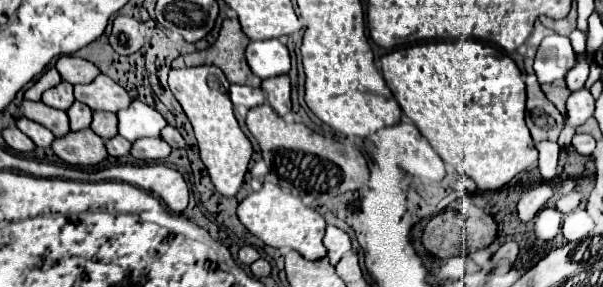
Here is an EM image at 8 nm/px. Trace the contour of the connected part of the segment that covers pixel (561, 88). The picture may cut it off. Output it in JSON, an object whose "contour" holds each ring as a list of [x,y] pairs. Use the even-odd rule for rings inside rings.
{"contour":[[[553,81],[551,85],[541,85],[541,89],[543,89],[543,93],[547,93],[547,99],[551,99],[553,105],[555,105],[555,107],[561,111],[563,117],[565,117],[565,101],[567,101],[567,97],[569,97],[569,93],[571,93],[571,91],[565,89],[565,83],[563,83],[563,81]]]}

